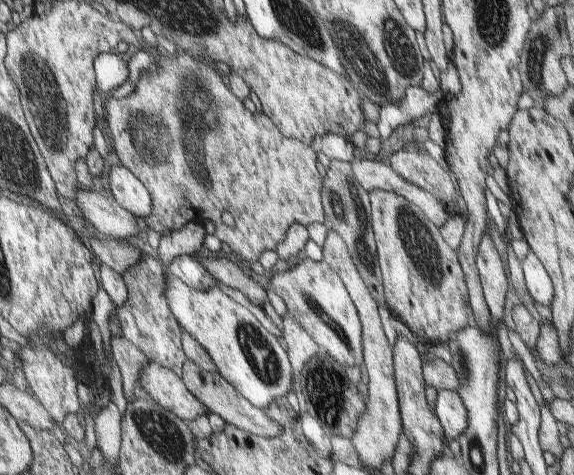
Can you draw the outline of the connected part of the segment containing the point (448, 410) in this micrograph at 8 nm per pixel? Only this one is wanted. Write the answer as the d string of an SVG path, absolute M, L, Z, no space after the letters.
M437 390L434 413L447 440L456 439L466 430L466 411L456 390Z

